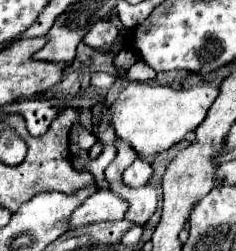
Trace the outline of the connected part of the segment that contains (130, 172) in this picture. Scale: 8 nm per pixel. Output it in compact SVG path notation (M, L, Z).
M137 157L137 159L123 171L123 183L125 183L127 187L141 187L141 185L145 185L145 183L149 181L151 173L153 173L151 165L149 165L145 159L139 159L139 157Z

